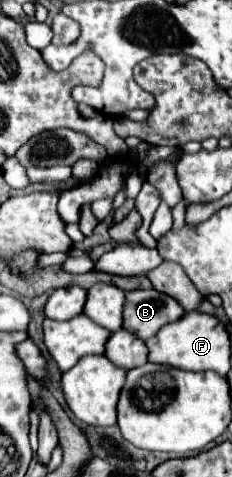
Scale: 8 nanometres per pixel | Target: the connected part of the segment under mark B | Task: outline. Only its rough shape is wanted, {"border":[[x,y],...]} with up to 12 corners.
{"border":[[155,289],[129,291],[123,329],[147,341],[183,307]]}

